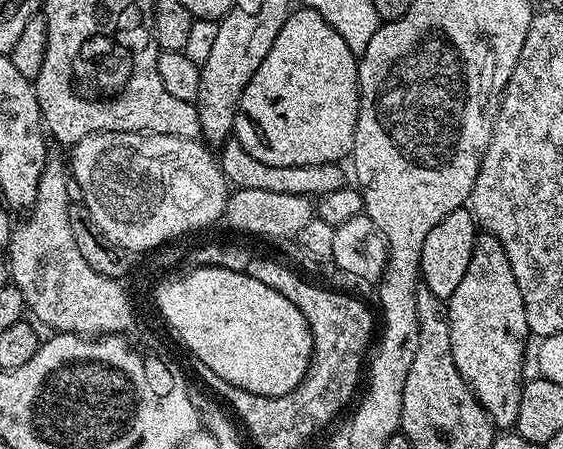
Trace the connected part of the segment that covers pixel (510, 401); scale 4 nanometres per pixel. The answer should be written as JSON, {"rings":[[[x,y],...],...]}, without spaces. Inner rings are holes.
{"rings":[[[487,232],[477,233],[470,265],[462,275],[458,288],[454,288],[454,296],[450,296],[446,301],[450,324],[450,348],[458,372],[472,387],[473,394],[491,416],[497,429],[508,430],[515,427],[523,390],[522,379],[525,377],[524,341],[530,338],[530,331],[522,304],[522,292],[518,288],[518,280],[514,280],[514,268],[510,268],[506,248],[502,248],[502,244],[494,235]]]}

